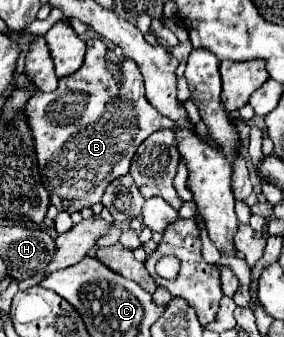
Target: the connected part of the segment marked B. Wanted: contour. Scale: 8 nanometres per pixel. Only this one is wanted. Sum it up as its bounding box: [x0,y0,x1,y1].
[26,39,176,213]

